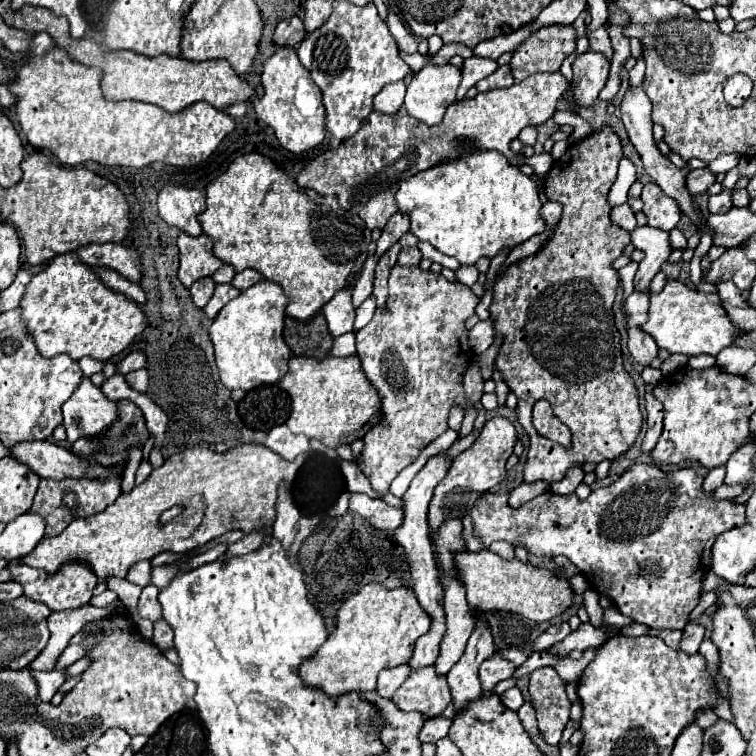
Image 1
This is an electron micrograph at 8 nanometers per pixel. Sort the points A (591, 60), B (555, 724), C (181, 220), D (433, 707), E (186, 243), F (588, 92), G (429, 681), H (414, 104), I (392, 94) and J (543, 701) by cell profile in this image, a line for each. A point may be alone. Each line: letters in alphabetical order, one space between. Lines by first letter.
A F
B J
C
D G
E
H
I

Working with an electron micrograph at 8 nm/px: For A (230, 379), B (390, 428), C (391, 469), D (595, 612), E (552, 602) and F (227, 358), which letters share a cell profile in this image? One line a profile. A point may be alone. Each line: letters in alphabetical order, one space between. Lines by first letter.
A F
B C
D
E

